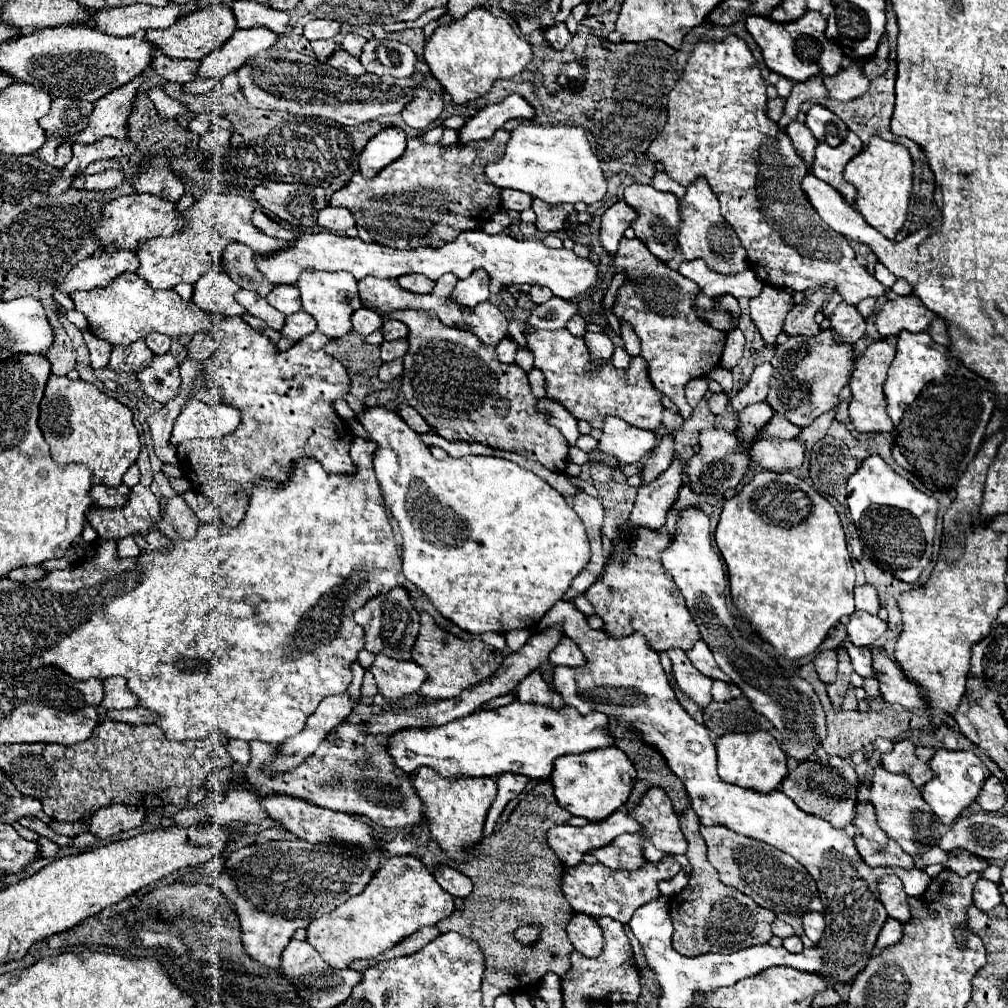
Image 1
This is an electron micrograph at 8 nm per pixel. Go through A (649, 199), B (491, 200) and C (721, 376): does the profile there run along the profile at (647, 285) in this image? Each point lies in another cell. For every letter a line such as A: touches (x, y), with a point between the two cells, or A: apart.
A: touches (649, 250)
B: apart
C: touches (711, 370)

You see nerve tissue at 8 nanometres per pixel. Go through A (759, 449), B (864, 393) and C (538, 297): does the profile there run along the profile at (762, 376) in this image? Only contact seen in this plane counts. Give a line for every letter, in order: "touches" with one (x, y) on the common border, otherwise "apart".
A: apart
B: apart
C: apart

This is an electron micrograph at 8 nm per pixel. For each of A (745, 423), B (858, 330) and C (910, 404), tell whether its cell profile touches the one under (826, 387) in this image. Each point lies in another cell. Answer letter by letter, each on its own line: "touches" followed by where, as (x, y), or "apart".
A: touches (770, 405)
B: touches (838, 336)
C: apart

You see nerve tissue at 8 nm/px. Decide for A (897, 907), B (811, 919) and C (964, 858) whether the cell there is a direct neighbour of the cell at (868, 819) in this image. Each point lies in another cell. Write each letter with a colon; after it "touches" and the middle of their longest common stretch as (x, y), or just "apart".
A: apart
B: apart
C: apart

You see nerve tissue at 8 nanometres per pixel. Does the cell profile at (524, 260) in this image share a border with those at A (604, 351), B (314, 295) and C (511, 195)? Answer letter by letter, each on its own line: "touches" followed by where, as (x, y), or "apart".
A: apart
B: touches (327, 271)
C: apart

